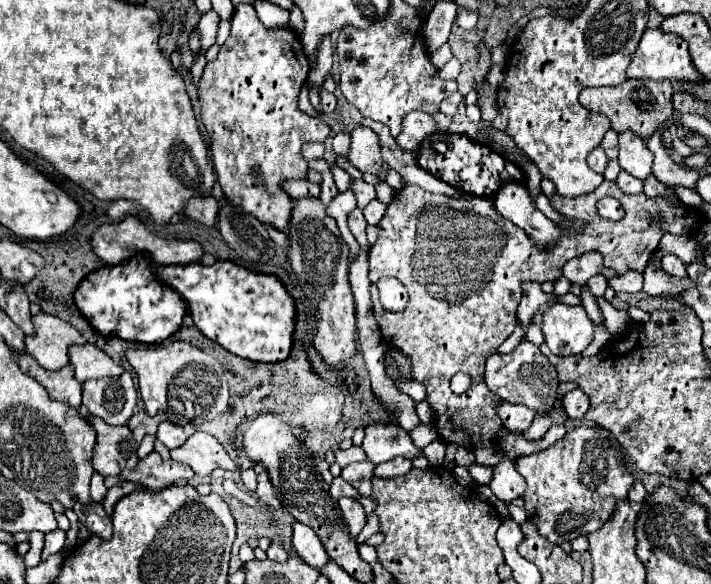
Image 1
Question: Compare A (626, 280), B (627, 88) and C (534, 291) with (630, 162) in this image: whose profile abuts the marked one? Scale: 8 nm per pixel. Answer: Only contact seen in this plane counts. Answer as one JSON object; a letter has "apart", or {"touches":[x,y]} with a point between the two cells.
{"A":"apart","B":{"touches":[634,133]},"C":"apart"}

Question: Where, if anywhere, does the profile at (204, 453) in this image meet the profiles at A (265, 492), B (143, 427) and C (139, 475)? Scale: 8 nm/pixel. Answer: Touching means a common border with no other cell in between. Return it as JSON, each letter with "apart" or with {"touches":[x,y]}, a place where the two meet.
{"A":"apart","B":"apart","C":{"touches":[181,462]}}

